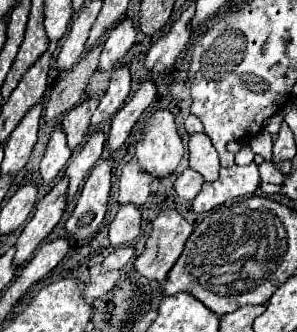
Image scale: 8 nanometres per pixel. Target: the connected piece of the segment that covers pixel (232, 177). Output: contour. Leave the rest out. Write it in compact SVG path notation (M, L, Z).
M251 162L247 166L231 166L219 170L217 182L205 182L201 192L191 200L193 212L209 212L215 206L237 198L237 196L251 196L259 188L259 170L257 164Z

